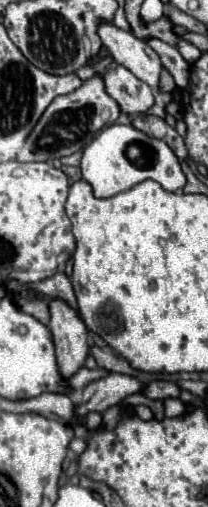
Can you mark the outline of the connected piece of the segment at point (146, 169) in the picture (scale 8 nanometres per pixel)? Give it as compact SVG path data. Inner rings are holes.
M110 124L104 130L96 134L92 144L84 148L82 156L82 178L90 182L94 194L98 198L110 198L118 192L130 190L132 186L144 182L144 180L156 180L164 190L178 192L186 184L186 176L180 168L180 162L176 154L170 150L170 146L164 140L152 138L134 126L124 124Z

